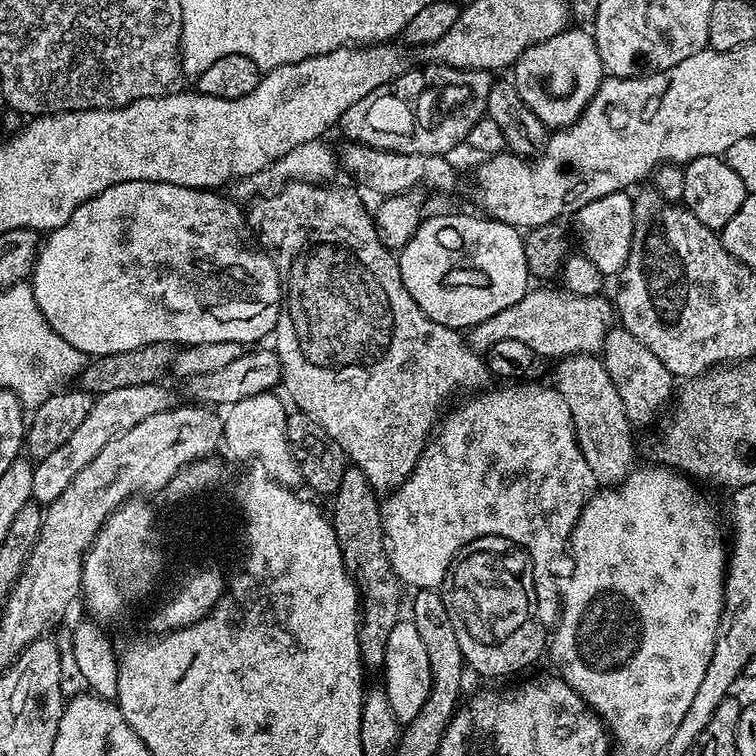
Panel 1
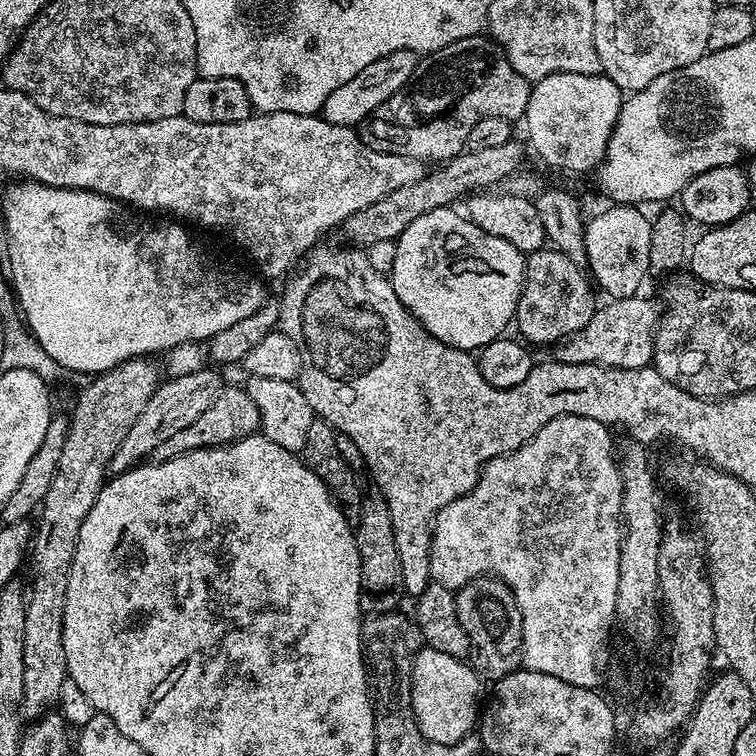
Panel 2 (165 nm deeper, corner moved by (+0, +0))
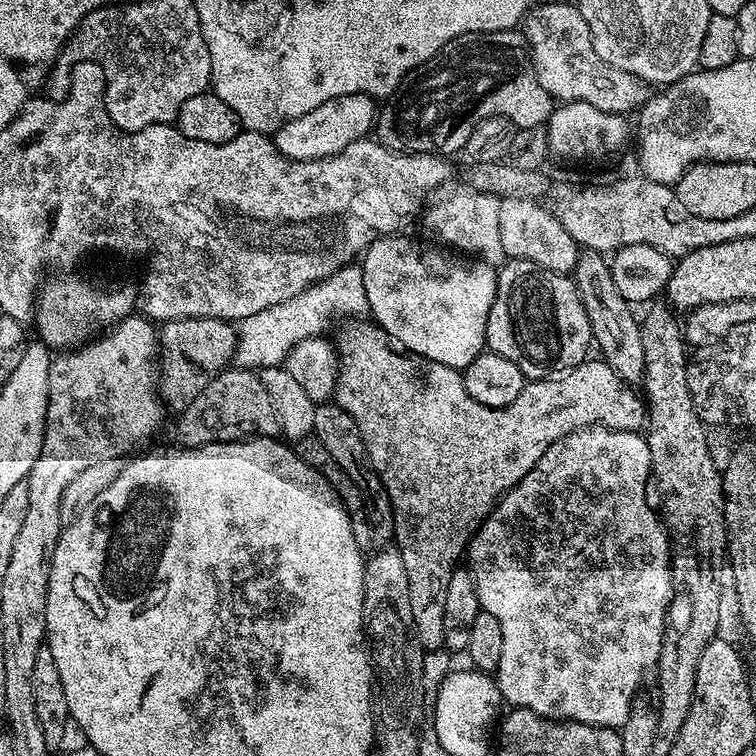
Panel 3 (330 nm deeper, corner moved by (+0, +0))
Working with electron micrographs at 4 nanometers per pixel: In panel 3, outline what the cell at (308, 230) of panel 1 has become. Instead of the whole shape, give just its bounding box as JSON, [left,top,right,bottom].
[334,322,646,650]

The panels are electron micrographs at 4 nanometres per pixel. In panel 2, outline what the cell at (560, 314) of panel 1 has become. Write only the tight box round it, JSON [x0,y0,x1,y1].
[554,295,658,370]

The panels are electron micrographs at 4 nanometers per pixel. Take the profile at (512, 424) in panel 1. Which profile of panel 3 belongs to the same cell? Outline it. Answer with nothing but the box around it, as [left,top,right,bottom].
[466,426,674,730]

